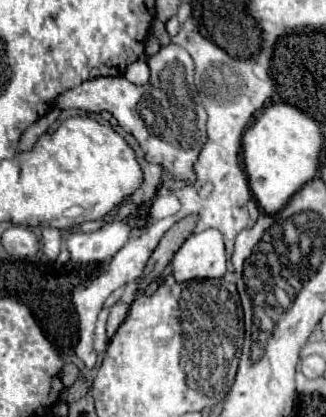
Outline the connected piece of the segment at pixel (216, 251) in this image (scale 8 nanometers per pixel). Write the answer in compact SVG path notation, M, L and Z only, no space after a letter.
M214 228L192 234L176 252L172 274L178 282L192 278L222 278L226 274L222 234Z

